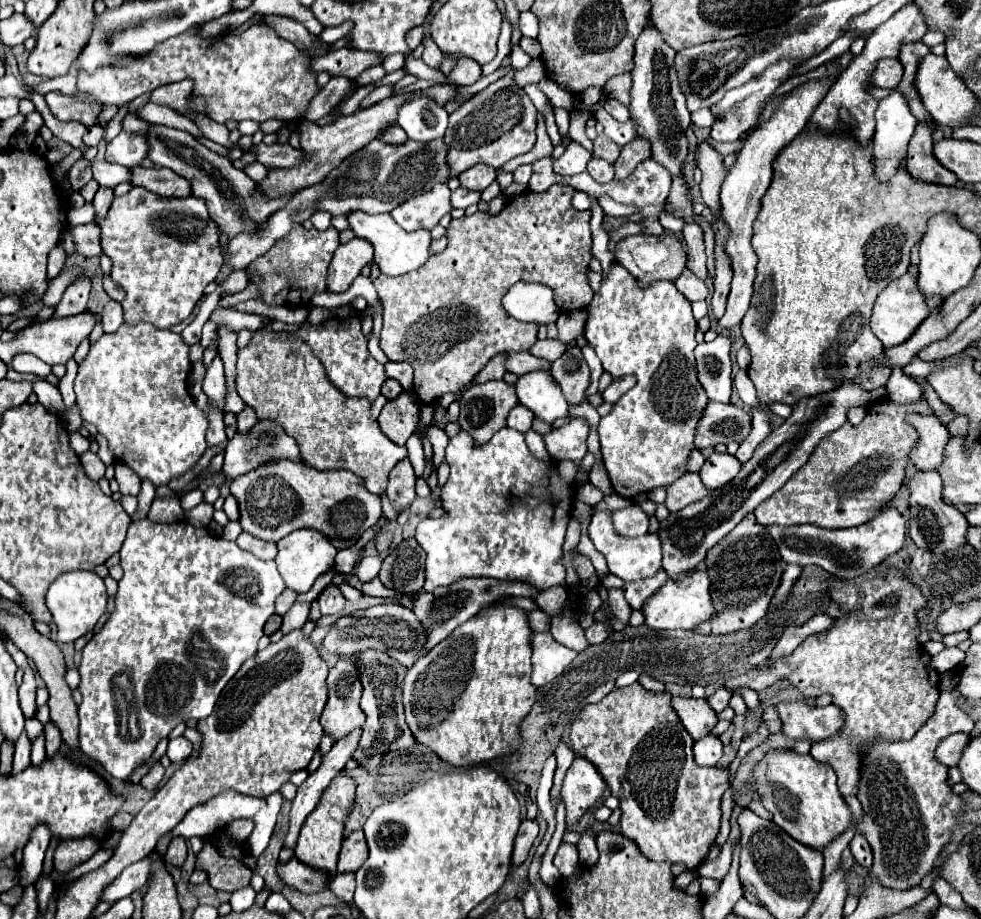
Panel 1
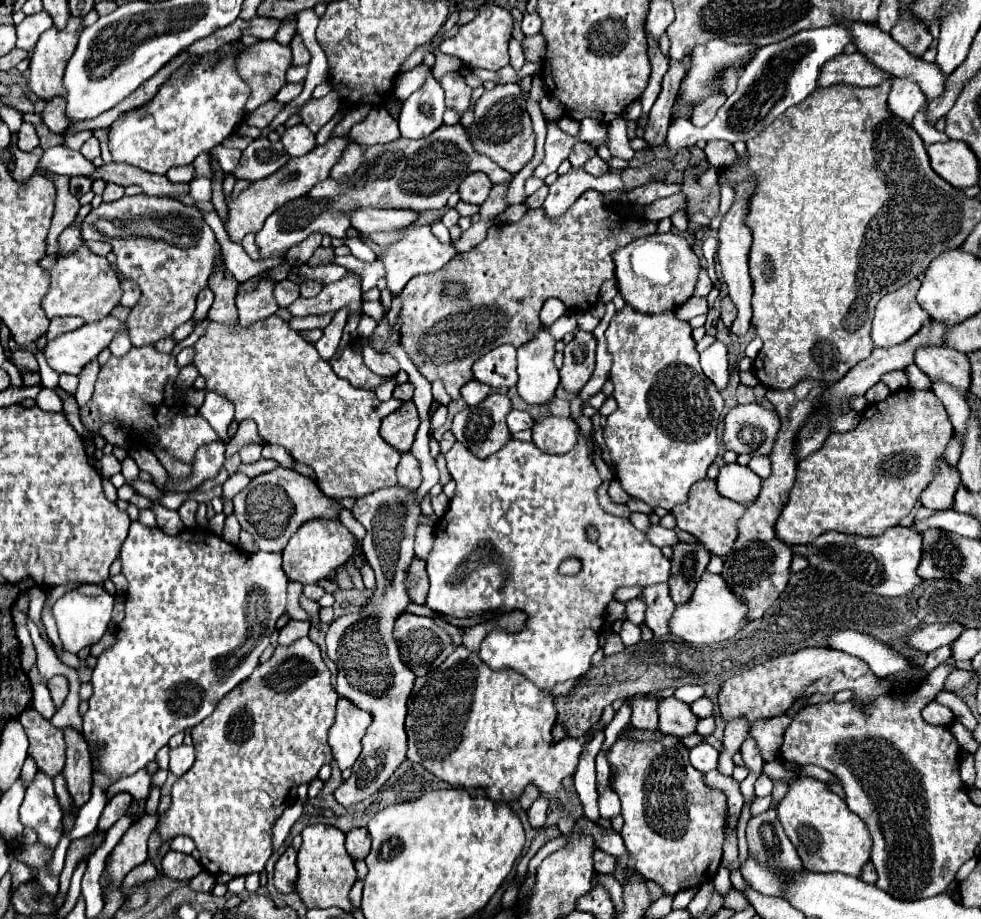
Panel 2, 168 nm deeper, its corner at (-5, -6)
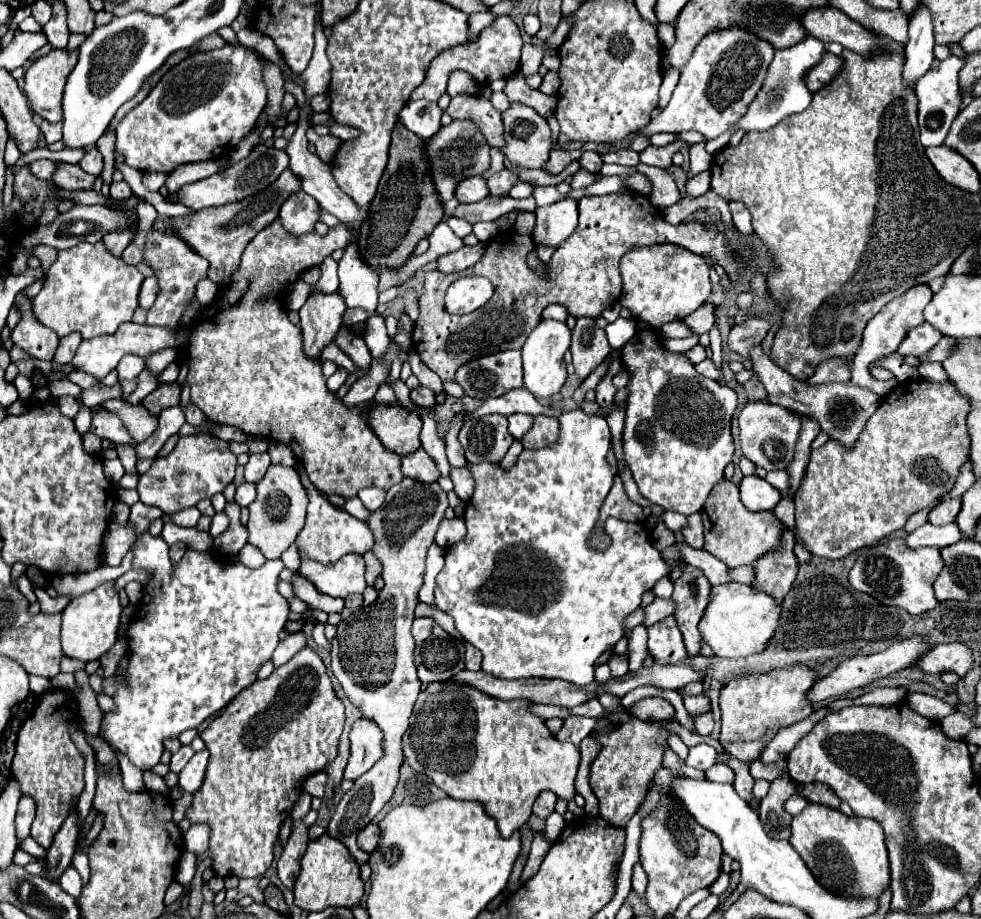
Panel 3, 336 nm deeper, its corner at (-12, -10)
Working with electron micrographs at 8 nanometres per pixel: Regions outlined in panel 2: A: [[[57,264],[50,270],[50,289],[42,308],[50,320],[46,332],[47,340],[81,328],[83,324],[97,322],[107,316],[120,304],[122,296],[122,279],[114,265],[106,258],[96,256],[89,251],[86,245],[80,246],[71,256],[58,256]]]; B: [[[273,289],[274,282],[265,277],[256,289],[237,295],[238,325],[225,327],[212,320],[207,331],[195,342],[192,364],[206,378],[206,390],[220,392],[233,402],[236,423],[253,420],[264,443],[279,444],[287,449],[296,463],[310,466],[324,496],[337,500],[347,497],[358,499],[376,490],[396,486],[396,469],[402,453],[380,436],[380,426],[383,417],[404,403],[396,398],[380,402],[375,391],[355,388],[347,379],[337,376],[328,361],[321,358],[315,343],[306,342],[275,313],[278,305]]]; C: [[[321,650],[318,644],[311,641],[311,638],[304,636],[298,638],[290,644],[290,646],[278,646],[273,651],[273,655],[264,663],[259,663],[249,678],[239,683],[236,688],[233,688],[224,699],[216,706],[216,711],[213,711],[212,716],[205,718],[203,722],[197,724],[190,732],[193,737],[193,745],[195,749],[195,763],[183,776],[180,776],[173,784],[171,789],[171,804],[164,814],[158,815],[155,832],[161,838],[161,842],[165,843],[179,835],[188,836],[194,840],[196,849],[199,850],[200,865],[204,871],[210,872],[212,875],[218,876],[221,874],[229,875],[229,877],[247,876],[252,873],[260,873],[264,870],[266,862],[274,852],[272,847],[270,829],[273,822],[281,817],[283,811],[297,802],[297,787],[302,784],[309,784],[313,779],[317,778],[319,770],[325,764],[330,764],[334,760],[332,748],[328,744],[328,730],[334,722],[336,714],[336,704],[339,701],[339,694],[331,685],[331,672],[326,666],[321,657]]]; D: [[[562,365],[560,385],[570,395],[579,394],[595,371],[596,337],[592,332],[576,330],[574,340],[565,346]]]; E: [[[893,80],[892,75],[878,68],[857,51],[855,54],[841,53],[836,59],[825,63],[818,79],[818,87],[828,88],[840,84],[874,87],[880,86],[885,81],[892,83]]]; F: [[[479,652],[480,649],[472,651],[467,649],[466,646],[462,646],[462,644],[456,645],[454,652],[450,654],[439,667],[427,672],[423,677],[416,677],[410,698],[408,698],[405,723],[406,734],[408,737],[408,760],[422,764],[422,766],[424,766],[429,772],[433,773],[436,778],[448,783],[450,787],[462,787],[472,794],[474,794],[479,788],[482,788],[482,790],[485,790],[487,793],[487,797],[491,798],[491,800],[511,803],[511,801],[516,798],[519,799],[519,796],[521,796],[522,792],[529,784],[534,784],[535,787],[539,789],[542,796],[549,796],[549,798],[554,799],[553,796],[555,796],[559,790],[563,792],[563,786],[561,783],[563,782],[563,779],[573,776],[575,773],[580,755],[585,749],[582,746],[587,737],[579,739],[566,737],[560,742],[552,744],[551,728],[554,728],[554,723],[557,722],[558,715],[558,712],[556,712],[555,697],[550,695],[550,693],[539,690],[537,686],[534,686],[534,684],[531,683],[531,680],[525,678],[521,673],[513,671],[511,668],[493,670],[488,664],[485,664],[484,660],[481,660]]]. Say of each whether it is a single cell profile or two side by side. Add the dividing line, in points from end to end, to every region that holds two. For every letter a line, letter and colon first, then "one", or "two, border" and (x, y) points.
A: two, border (50, 321), (58, 316), (77, 315), (85, 323)
B: two, border (275, 314), (273, 313), (264, 319), (255, 321), (248, 327), (238, 325)
C: one
D: one
E: one
F: one

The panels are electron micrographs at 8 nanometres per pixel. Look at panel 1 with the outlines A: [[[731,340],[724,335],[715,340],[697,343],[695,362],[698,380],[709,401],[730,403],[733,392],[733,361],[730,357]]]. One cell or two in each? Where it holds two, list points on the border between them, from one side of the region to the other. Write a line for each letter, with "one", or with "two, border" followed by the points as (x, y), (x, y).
A: one

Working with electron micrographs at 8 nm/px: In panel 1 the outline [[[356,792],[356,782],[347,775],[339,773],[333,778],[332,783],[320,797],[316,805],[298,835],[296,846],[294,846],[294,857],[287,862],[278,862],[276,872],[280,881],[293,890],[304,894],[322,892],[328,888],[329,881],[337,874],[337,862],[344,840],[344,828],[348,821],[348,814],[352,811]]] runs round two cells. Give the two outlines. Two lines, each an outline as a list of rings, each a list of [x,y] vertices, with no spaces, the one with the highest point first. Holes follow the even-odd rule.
[[[342,773],[336,775],[330,786],[324,790],[324,794],[320,797],[320,802],[316,805],[316,809],[304,821],[296,846],[293,848],[294,857],[306,864],[306,866],[324,872],[330,880],[337,874],[337,862],[342,841],[345,838],[342,833],[348,821],[348,814],[352,811],[355,792],[356,782],[352,778],[342,775]]]
[[[296,857],[287,862],[278,862],[276,872],[282,883],[304,894],[322,892],[329,886],[330,879],[324,872],[306,866]]]

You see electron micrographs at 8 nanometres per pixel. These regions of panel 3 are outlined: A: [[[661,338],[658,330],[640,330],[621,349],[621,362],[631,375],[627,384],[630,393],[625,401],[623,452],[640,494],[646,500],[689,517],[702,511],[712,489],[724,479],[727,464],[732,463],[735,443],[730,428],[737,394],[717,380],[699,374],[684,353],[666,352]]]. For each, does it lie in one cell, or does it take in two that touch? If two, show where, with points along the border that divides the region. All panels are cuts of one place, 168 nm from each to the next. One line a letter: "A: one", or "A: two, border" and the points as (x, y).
A: one

